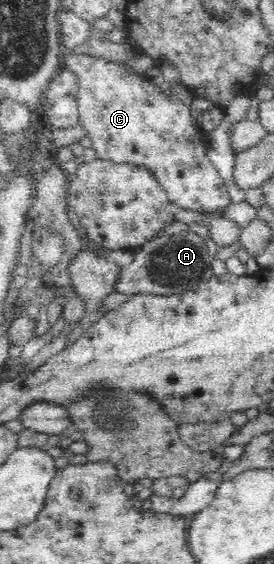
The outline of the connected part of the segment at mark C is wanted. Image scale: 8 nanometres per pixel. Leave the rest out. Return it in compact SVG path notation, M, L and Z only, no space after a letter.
M65 52L65 68L73 70L79 76L79 114L80 123L86 129L86 135L93 142L92 148L97 158L117 162L135 162L148 166L157 181L164 185L167 195L178 207L208 214L217 214L233 203L229 191L219 172L206 154L205 133L195 126L191 107L183 105L177 98L161 92L159 86L151 84L144 74L125 70L120 64L104 58L85 54L71 55Z

